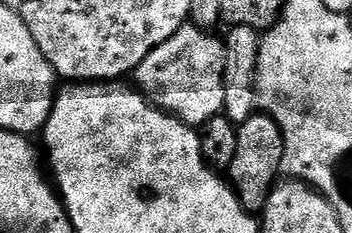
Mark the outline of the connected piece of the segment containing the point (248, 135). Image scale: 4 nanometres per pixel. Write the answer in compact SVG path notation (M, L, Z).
M255 113L247 122L237 128L235 161L231 161L227 172L227 182L237 195L243 209L250 213L260 213L267 205L267 197L273 191L282 174L283 135L279 125L271 116Z

